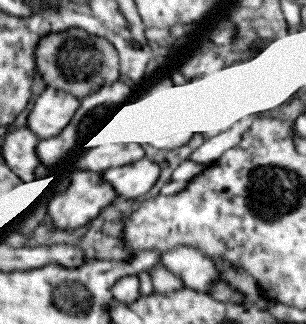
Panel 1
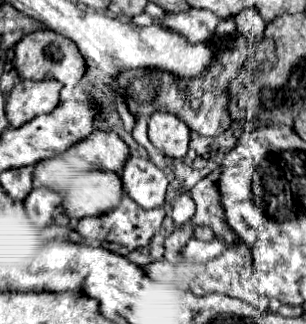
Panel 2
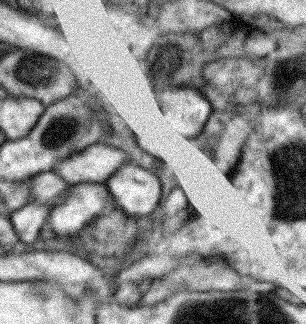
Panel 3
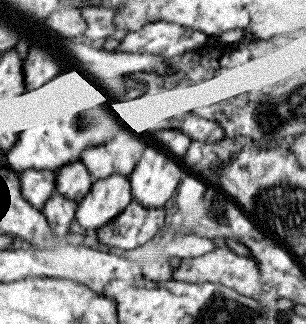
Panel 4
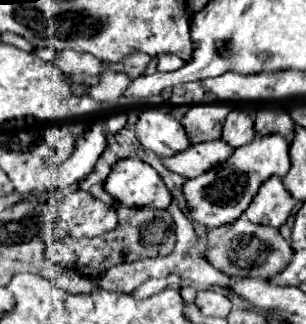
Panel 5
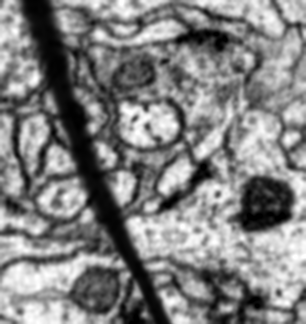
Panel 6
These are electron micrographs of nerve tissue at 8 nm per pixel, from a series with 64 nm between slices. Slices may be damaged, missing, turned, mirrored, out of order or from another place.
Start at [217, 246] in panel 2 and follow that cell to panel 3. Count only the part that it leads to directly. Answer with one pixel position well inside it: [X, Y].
[145, 268]

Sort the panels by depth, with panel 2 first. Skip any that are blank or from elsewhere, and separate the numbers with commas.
2, 4, 3, 5, 1, 6

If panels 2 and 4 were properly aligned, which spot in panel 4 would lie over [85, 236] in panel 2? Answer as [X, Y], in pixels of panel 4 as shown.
[97, 243]

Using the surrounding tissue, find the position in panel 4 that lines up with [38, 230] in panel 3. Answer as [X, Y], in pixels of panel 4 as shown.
[69, 224]

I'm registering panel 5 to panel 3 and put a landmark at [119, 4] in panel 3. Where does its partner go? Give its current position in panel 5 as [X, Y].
[210, 291]

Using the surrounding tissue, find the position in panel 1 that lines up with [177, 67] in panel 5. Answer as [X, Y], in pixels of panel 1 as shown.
[121, 279]

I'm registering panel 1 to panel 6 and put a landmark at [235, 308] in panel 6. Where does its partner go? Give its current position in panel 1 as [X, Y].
[254, 308]

